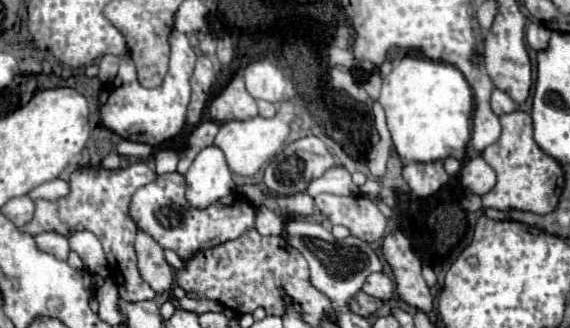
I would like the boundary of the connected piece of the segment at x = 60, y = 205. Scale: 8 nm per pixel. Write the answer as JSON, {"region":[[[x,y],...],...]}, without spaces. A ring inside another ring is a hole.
{"region":[[[142,161],[132,163],[124,169],[78,169],[70,175],[68,185],[70,185],[70,193],[62,199],[56,201],[46,201],[46,199],[36,199],[34,205],[34,217],[30,219],[30,223],[18,227],[22,233],[28,233],[32,237],[36,237],[38,233],[44,231],[54,231],[60,233],[64,237],[74,235],[76,231],[92,231],[106,253],[108,265],[110,265],[110,273],[112,279],[118,285],[120,297],[122,299],[130,299],[130,301],[144,301],[144,299],[154,299],[156,293],[152,291],[152,287],[140,277],[138,267],[136,267],[136,255],[134,255],[134,239],[136,239],[136,225],[134,221],[128,217],[128,205],[132,195],[152,183],[158,175]]]}

